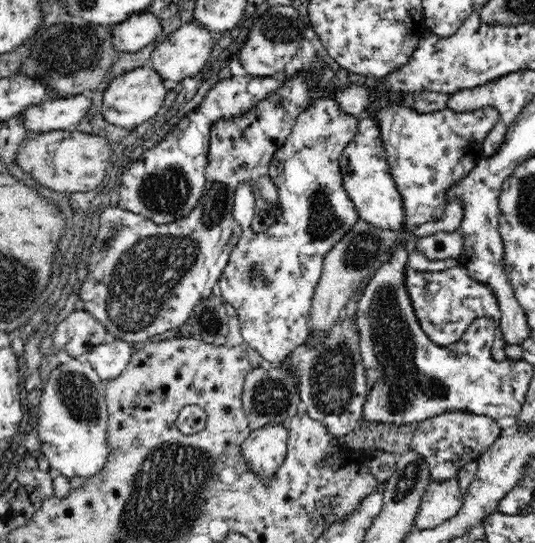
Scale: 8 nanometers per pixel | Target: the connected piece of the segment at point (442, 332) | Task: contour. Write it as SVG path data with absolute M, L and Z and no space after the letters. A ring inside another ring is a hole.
M460 263L441 272L419 272L407 266L405 277L407 277L408 295L412 300L412 307L415 308L420 327L437 345L457 344L475 319L489 317L496 330L492 356L497 361L508 359L505 353L508 344L503 339L500 329L501 311L498 310L497 299L494 298L489 286L478 283Z

